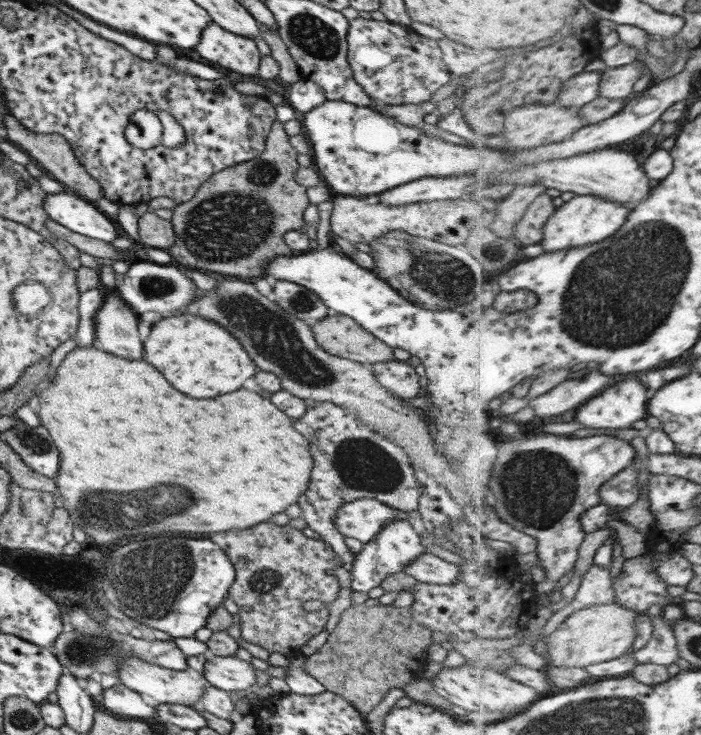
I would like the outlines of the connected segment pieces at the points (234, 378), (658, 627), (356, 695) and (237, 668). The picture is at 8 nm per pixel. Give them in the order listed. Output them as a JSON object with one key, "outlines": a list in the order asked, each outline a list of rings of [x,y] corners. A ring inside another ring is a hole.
{"outlines":[[[[178,314],[158,320],[144,342],[144,352],[146,360],[158,368],[176,390],[192,398],[214,398],[234,392],[256,372],[242,344],[226,328],[196,314]]],[[[663,614],[653,616],[655,622],[655,635],[652,642],[644,647],[644,650],[636,652],[637,663],[658,664],[662,666],[672,666],[681,657],[673,625],[663,617]]],[[[352,605],[340,614],[339,622],[323,644],[320,651],[308,657],[302,668],[310,676],[320,681],[326,691],[339,694],[366,718],[378,706],[392,688],[404,688],[412,679],[428,675],[432,666],[427,659],[427,648],[433,644],[433,631],[417,623],[408,607],[396,608],[392,605]]],[[[207,655],[203,676],[212,686],[227,693],[248,691],[256,685],[252,664],[237,657]]]]}

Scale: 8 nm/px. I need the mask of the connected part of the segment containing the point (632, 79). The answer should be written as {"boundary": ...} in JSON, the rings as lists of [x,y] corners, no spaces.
{"boundary":[[[639,61],[620,67],[607,68],[604,71],[602,96],[614,100],[630,98],[636,90],[635,84],[642,78]]]}

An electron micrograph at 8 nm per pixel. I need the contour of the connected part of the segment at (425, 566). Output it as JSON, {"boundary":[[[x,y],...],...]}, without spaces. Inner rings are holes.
{"boundary":[[[428,552],[418,555],[403,571],[413,576],[418,583],[435,585],[452,584],[460,574],[458,564],[447,562]]]}

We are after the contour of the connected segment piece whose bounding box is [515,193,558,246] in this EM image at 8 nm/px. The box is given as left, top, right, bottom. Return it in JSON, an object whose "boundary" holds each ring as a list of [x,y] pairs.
{"boundary":[[[541,194],[525,212],[515,228],[516,246],[538,244],[545,240],[545,226],[558,210],[554,206],[554,197]]]}

